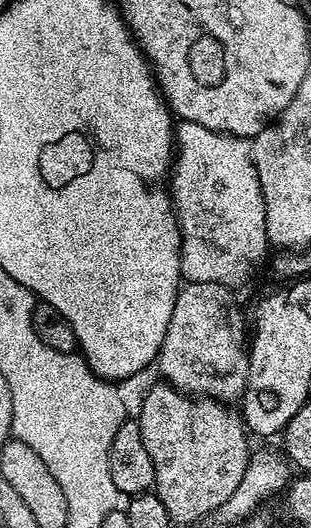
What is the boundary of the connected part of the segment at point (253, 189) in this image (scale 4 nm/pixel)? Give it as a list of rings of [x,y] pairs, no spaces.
[[[178,122],[171,198],[181,227],[182,276],[191,283],[214,283],[230,289],[243,286],[271,251],[252,142],[212,131],[207,125]]]

